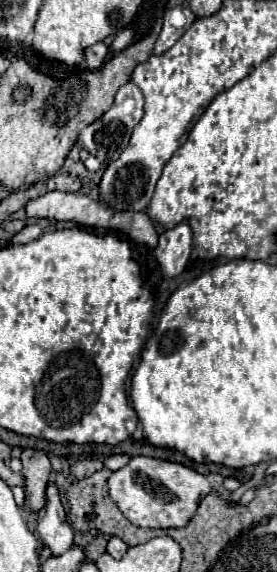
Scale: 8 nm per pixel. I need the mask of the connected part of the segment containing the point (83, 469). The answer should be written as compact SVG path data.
M87 458L87 460L75 462L75 464L71 466L71 474L73 474L75 478L85 478L85 476L89 476L89 474L93 474L93 472L97 472L97 470L101 470L101 468L103 468L103 462L95 460L95 458Z

